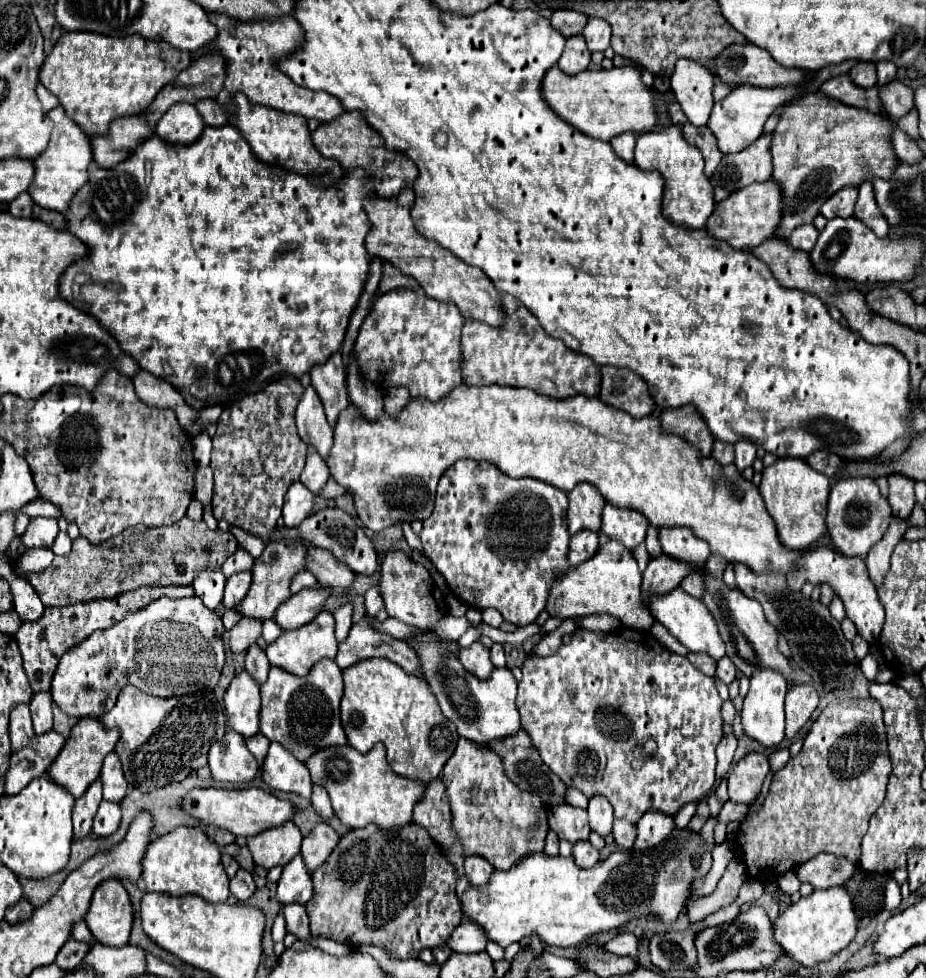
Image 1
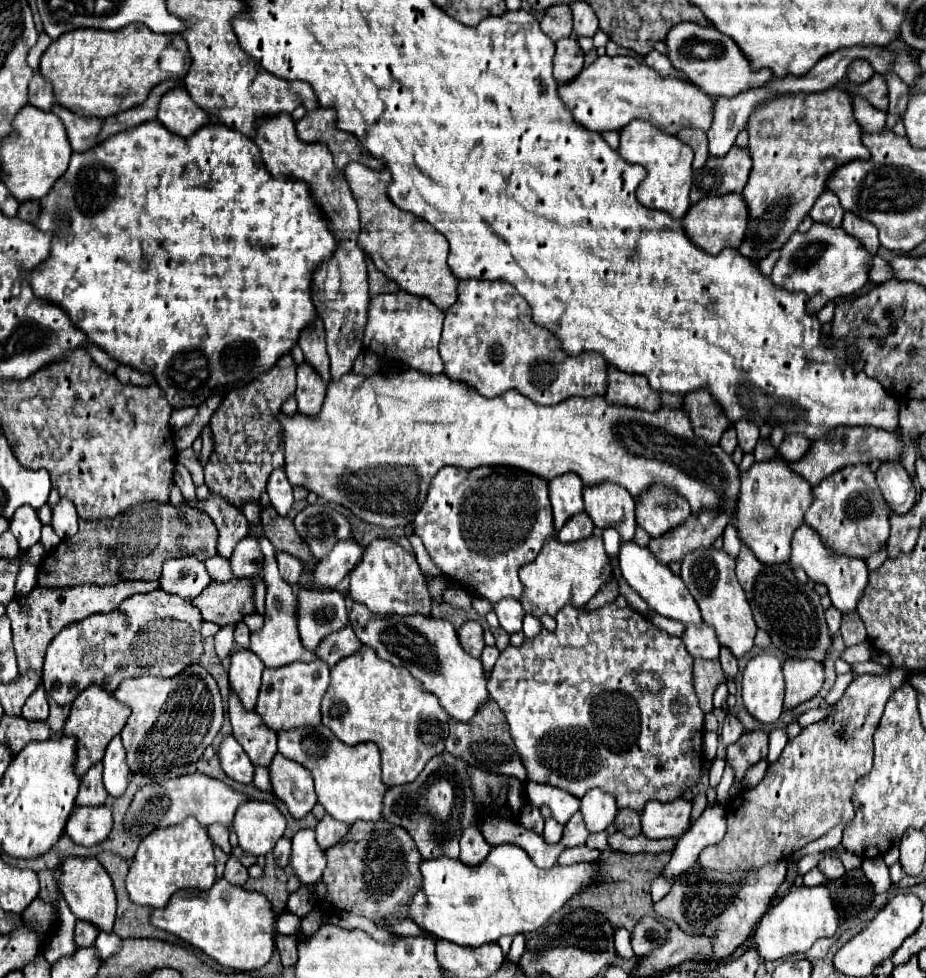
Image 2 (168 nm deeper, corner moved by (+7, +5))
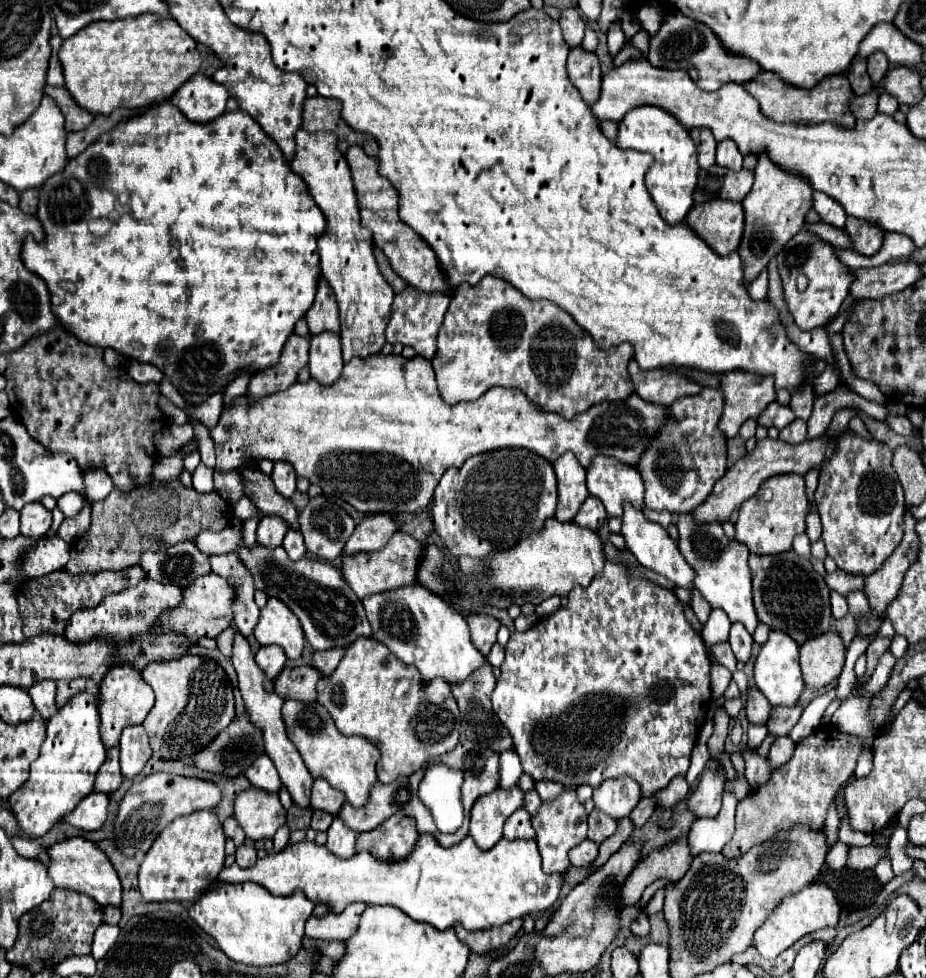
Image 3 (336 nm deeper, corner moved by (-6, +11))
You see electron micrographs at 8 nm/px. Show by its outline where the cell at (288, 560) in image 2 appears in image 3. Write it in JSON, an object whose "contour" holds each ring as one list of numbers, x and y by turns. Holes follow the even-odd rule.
{"contour":[[289,529,287,531,287,535,285,535,285,539,283,539,283,547,285,547,285,551,287,551,287,555,291,557,291,559,299,559,299,557,303,557,303,553,307,553,307,549,305,549,305,543,303,543,303,535,299,533,299,531,295,531,295,529]]}

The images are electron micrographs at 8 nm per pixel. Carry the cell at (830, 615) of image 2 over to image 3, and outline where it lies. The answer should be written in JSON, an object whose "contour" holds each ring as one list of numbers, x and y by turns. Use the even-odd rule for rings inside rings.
{"contour":[[831,591,831,613,835,619,841,619,847,615,847,601,843,595,839,595,837,591]]}

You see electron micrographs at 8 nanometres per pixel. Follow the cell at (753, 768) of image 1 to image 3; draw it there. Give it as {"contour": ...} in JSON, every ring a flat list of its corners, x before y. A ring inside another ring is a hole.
{"contour":[[795,703,795,707,773,707,771,717,767,721,769,733,775,737,787,735,793,729,793,725,799,721,803,709,805,707,801,703]]}

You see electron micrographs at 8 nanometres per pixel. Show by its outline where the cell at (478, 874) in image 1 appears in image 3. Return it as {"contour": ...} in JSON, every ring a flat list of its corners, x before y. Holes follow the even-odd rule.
{"contour":[[495,789,479,797,471,809,471,837,479,849,493,847,503,837,505,819,523,805,523,791,513,789]]}

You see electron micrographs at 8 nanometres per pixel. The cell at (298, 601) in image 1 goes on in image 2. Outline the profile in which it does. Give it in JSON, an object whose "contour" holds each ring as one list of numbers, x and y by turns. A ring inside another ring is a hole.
{"contour":[[354,539,338,541,332,553,316,563,312,571,314,587,334,589,356,567,360,557,362,557,362,545,358,541]]}

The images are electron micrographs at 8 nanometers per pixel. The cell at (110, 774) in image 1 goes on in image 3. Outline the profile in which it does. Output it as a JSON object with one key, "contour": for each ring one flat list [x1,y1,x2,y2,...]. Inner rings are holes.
{"contour":[[131,725,125,727,121,733,121,773,127,779,133,779,135,775,141,773,145,763,151,757,151,747,147,733,141,725]]}

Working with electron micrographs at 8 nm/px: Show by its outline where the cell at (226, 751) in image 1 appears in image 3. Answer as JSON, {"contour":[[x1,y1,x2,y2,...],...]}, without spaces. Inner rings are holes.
{"contour":[[261,755,255,759,255,763,247,769,245,777,251,781,253,787,263,789,267,793,279,793,281,789,281,779,279,773,273,765,273,761,267,755]]}

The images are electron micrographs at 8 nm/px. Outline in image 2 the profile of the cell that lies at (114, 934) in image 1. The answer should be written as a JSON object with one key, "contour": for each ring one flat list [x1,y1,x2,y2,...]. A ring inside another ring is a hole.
{"contour":[[68,857,62,867,60,877,60,891,70,907,70,911,76,915,76,919,90,921,100,931,112,933,112,925,116,919,116,895,112,887,112,879,106,873,106,869,98,863,98,859,80,859,80,857]]}

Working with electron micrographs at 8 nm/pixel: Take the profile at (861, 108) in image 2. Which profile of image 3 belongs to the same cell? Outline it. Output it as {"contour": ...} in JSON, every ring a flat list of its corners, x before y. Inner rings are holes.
{"contour":[[855,55,855,59,851,61,851,67,847,71,847,77,851,81,851,89,855,95,863,95,867,91,871,91,871,79,865,67,865,59,859,59,859,55]]}

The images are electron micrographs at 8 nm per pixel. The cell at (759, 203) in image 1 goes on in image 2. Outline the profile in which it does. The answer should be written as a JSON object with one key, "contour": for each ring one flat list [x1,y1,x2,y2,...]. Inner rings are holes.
{"contour":[[728,193,728,197,704,197,702,201,694,203,686,217,682,219,682,229,688,237,692,237,694,245,702,247,706,253,716,255,724,247,736,247,742,243,742,237,746,235,748,225,748,213,746,213,746,201,742,201,740,193]]}

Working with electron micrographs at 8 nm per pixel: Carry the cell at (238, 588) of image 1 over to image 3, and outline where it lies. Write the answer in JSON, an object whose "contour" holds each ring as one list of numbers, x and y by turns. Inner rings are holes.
{"contour":[[263,515,259,521,259,527,257,527,257,543,265,545,265,547,277,547,283,543,287,529,289,529,289,525,281,517]]}

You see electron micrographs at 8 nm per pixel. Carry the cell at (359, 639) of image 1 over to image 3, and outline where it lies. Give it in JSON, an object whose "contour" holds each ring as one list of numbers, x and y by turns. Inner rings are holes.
{"contour":[[329,649,329,651,313,651,311,655,311,665,321,671,323,675,331,675,335,667,339,665,345,649]]}

